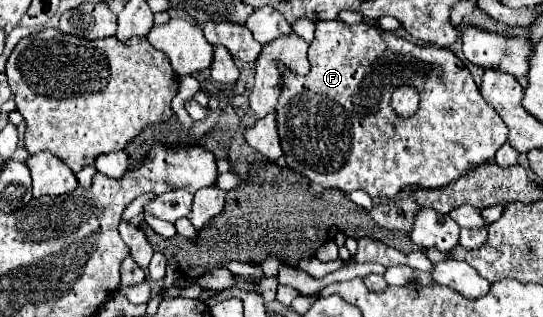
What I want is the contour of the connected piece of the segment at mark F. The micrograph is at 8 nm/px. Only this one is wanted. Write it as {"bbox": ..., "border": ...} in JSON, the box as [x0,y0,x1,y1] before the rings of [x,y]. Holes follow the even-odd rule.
{"bbox":[276,19,506,199],"border":[[[334,19],[334,21],[318,21],[316,25],[316,33],[314,33],[314,41],[308,47],[308,61],[310,61],[310,71],[308,75],[292,75],[284,63],[276,63],[280,73],[282,73],[282,89],[280,89],[280,97],[276,103],[276,123],[278,123],[278,135],[280,135],[280,145],[282,145],[282,153],[286,157],[286,163],[292,171],[300,173],[302,177],[308,179],[310,183],[310,191],[320,195],[328,189],[340,189],[344,193],[352,193],[356,189],[366,191],[372,199],[392,199],[396,197],[400,191],[404,189],[438,189],[444,187],[452,181],[456,181],[458,177],[462,177],[464,173],[468,173],[472,167],[484,163],[484,161],[492,161],[496,151],[506,143],[506,125],[502,123],[500,115],[484,103],[478,85],[474,83],[468,67],[450,51],[450,49],[440,49],[440,47],[430,47],[430,45],[416,45],[412,41],[406,41],[402,37],[396,37],[392,31],[382,31],[376,25],[370,23],[356,23],[356,25],[344,25],[342,21]],[[410,83],[412,87],[418,89],[420,93],[420,109],[410,117],[410,119],[400,119],[392,107],[390,107],[390,99],[392,99],[392,91],[398,85]]]}

